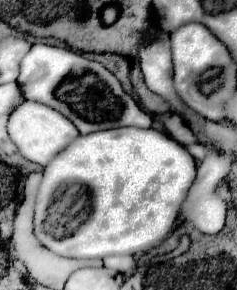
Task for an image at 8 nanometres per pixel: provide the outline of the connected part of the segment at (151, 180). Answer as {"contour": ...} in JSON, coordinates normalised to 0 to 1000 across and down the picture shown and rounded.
{"contour":[[[582,438],[414,452],[338,466],[278,507],[262,534],[228,541],[228,555],[186,576],[186,617],[152,686],[152,734],[194,734],[194,707],[211,707],[211,666],[228,666],[245,638],[363,638],[363,652],[380,652],[380,679],[397,679],[397,748],[380,748],[380,762],[346,762],[329,734],[304,803],[262,803],[262,886],[439,893],[464,879],[608,879],[667,852],[734,797],[759,714],[785,693],[819,617],[819,541],[776,500],[717,479],[684,452]]]}

